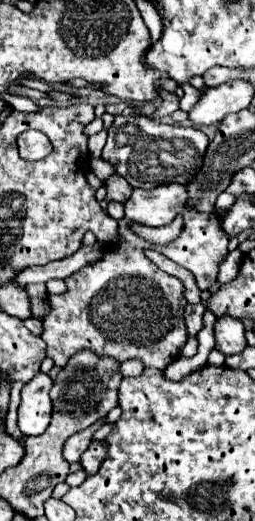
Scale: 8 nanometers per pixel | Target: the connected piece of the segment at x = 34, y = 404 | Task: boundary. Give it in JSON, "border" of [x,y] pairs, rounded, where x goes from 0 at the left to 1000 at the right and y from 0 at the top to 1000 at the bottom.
{"border":[[[149,714],[94,745],[86,745],[86,772],[71,783],[71,821],[94,837],[149,837],[165,833],[204,798],[204,772],[196,772],[196,741],[204,729],[188,718]]]}

